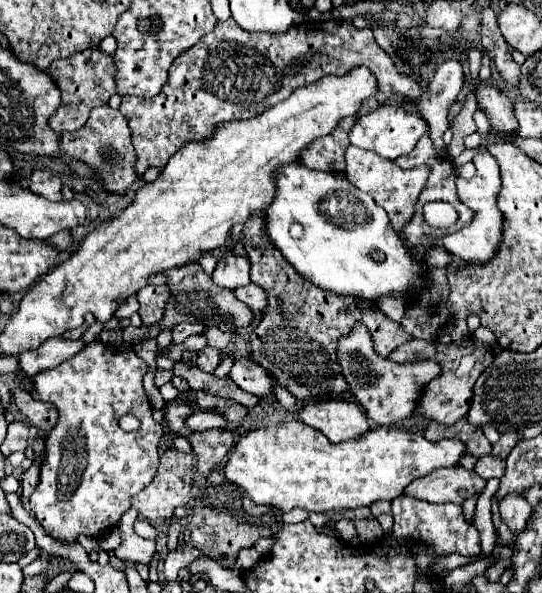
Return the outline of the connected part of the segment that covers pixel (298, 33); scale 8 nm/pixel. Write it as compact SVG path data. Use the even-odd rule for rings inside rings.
M233 18L217 20L217 26L209 34L205 34L195 46L191 46L189 50L181 52L175 58L175 62L169 68L169 80L157 96L153 96L153 98L123 96L121 112L129 120L133 146L137 152L137 170L139 170L139 174L145 174L145 170L149 166L163 168L165 162L171 158L171 154L177 152L185 142L191 142L191 140L199 142L199 140L209 138L215 124L229 122L229 120L253 118L253 116L269 110L273 104L287 100L293 94L293 90L297 90L299 86L311 84L317 78L327 76L327 74L341 76L341 74L349 72L353 66L361 66L361 64L365 64L377 76L377 82L379 82L377 98L369 98L369 102L365 102L365 106L361 108L359 114L355 114L353 118L345 118L345 122L337 124L333 134L327 134L327 138L319 138L319 142L313 142L313 146L309 146L309 150L303 154L301 162L311 170L343 172L345 170L343 154L345 154L345 148L349 146L347 134L349 134L353 122L359 116L367 114L369 110L377 108L381 102L389 100L393 96L393 92L403 94L407 98L421 98L421 94L425 94L425 88L419 86L413 78L397 72L389 54L377 44L371 28L355 28L351 20L337 20L337 18L307 20L303 24L291 26L289 32L281 34L281 38L273 38L273 34L249 34L249 32L241 30L237 26L237 22L233 22Z

